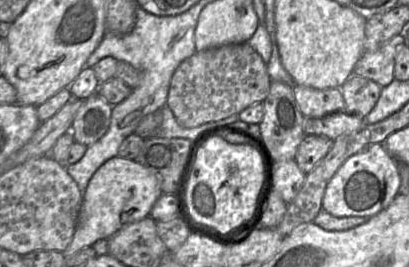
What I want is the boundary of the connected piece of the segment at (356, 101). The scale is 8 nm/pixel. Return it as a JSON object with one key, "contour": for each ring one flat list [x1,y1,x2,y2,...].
{"contour":[[352,74,340,88,344,110,365,118,375,107,382,88,373,80]]}

